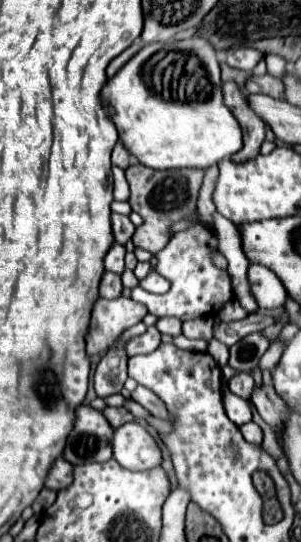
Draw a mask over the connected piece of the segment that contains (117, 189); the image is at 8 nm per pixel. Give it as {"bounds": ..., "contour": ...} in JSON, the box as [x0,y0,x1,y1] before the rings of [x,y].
{"bounds":[113,165,129,201],"contour":[[[113,165],[113,199],[115,201],[127,201],[129,199],[129,185],[125,181],[123,169]]]}

